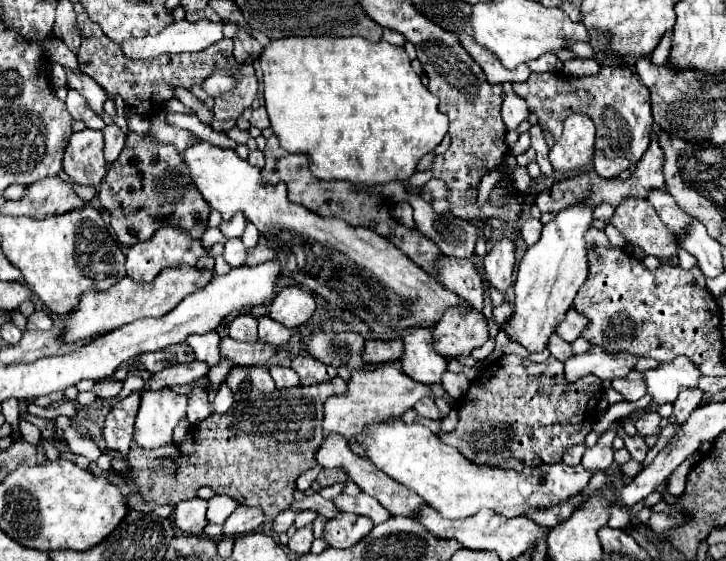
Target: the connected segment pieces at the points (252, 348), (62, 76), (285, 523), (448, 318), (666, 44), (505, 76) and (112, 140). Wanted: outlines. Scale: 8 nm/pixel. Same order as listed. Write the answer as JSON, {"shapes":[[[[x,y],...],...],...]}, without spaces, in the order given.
{"shapes":[[[[224,337],[220,343],[220,353],[230,357],[236,365],[266,365],[278,351],[272,345],[264,345],[262,341],[256,343],[240,343],[230,337]]],[[[52,63],[48,75],[50,75],[52,87],[64,87],[64,85],[66,85],[66,73],[64,73],[64,67],[62,67],[62,65]]],[[[282,511],[276,519],[274,519],[274,523],[272,523],[272,531],[274,533],[286,533],[288,531],[288,527],[294,523],[294,517],[296,517],[296,513],[294,511]]],[[[448,309],[444,313],[444,317],[434,325],[432,333],[434,333],[434,349],[442,357],[468,357],[471,355],[472,349],[476,349],[488,341],[488,327],[484,323],[484,317],[478,311],[462,313],[456,309]]],[[[668,31],[666,33],[666,37],[664,37],[664,41],[660,41],[658,43],[658,47],[656,47],[656,51],[652,51],[652,63],[654,65],[664,65],[666,61],[668,61],[668,49],[670,49],[670,43],[672,43],[672,33]]],[[[460,35],[460,43],[464,45],[464,49],[472,55],[472,59],[484,69],[488,83],[514,83],[514,81],[526,81],[530,77],[530,69],[526,65],[518,65],[516,69],[506,69],[496,55],[492,55],[492,51],[484,49],[482,45],[478,45],[472,37],[468,35]]],[[[106,125],[104,129],[102,129],[102,133],[104,133],[104,139],[106,139],[106,147],[104,147],[104,157],[106,157],[106,161],[108,163],[112,163],[112,161],[116,161],[116,157],[120,155],[120,151],[122,151],[122,147],[124,147],[124,143],[126,143],[126,135],[120,131],[120,127],[118,125]]]]}

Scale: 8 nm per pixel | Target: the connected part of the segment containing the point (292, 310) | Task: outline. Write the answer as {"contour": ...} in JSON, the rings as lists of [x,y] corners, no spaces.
{"contour":[[[284,287],[268,307],[270,317],[284,327],[300,327],[304,325],[316,311],[314,297],[304,287]]]}

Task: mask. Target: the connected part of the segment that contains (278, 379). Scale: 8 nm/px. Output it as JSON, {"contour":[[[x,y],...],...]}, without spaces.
{"contour":[[[272,365],[270,367],[272,379],[276,383],[278,389],[286,389],[286,387],[296,387],[300,385],[300,379],[296,375],[296,371],[292,371],[290,367],[280,367],[280,365]]]}

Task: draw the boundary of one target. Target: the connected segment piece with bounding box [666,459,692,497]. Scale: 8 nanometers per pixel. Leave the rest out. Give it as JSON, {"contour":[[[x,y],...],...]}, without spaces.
{"contour":[[[686,459],[676,471],[674,471],[674,475],[670,477],[670,483],[668,483],[668,487],[666,487],[666,491],[668,493],[672,493],[672,495],[676,495],[676,497],[680,497],[682,493],[685,491],[686,486],[686,475],[688,475],[688,471],[690,471],[690,459]]]}

